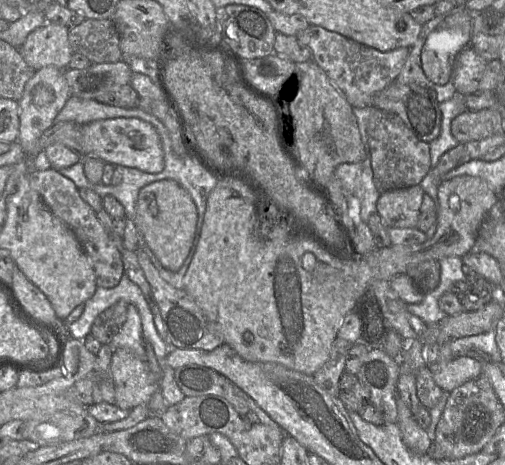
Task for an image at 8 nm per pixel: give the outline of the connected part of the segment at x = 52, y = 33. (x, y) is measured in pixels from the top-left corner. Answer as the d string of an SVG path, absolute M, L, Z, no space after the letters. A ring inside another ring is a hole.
M46 21L27 36L19 50L22 58L35 71L46 66L66 70L73 55L69 31L65 26Z

